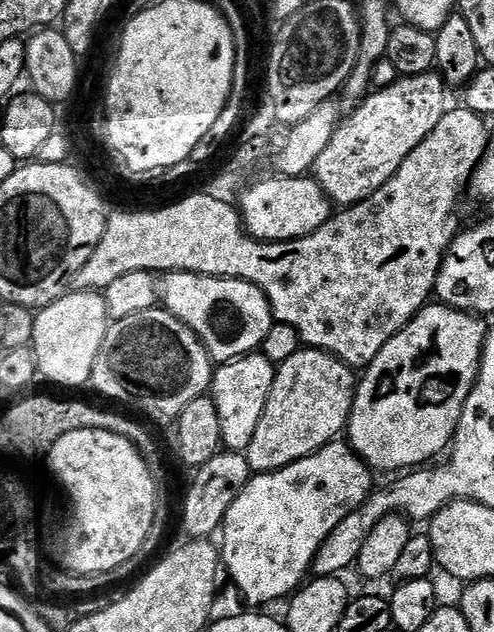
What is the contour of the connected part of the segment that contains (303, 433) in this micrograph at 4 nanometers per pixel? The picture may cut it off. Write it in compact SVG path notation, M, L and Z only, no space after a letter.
M309 346L303 347L296 354L292 354L292 358L288 358L283 364L277 365L274 381L272 382L272 390L268 402L264 406L264 414L260 418L260 426L256 426L256 434L252 434L252 442L245 450L247 462L251 469L254 470L273 470L275 468L283 468L289 464L294 464L298 460L308 458L313 452L318 452L325 446L325 444L335 443L339 439L338 436L347 431L350 422L350 411L354 405L354 394L356 391L356 372L355 369L349 368L344 361L331 354L331 352L324 352L320 348L311 348Z

